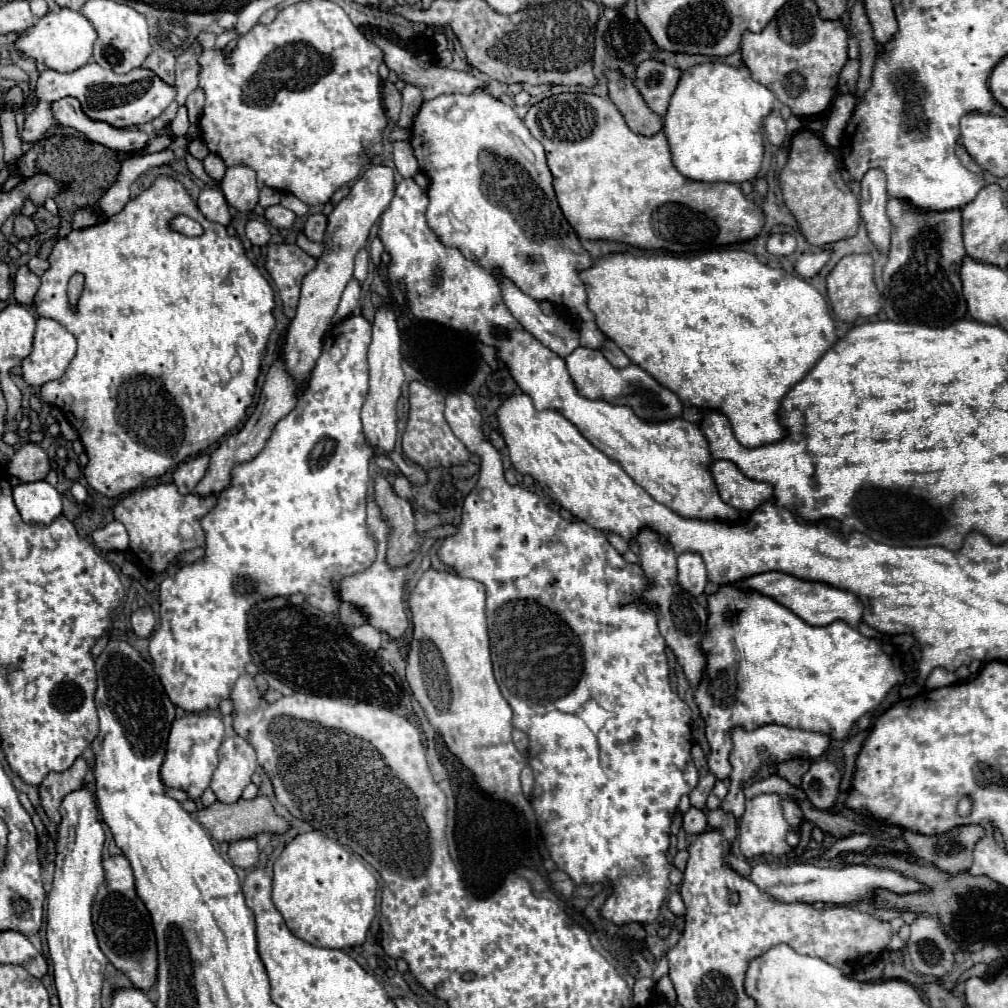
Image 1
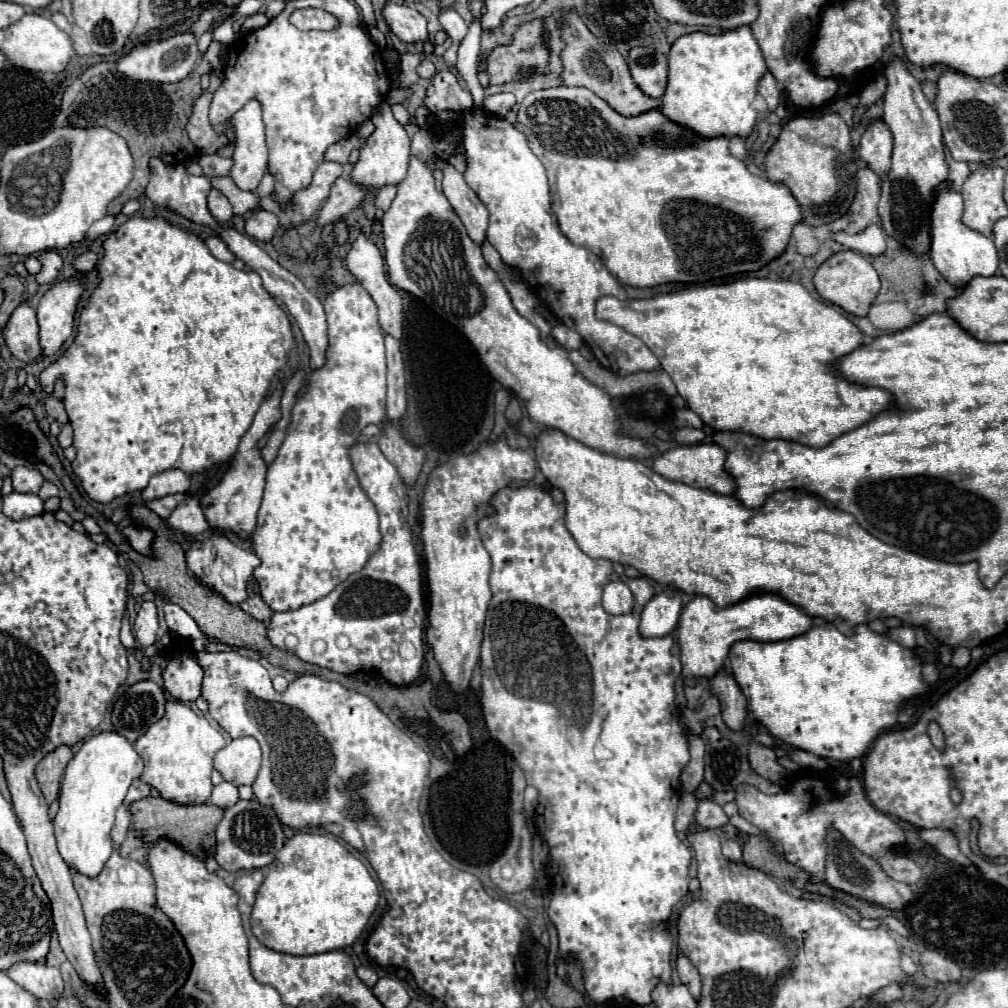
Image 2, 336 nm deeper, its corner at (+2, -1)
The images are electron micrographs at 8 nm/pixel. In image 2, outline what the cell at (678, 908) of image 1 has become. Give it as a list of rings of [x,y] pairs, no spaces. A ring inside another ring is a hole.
[[[679,953],[679,957],[677,957],[677,973],[679,973],[681,983],[685,983],[685,987],[689,987],[691,995],[695,999],[699,999],[699,993],[701,993],[701,977],[699,977],[695,965],[683,953]]]

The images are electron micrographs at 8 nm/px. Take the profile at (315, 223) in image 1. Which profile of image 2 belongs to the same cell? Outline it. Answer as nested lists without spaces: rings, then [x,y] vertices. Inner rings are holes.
[[[339,177],[333,183],[327,201],[323,203],[323,207],[317,213],[317,225],[325,227],[325,225],[337,221],[339,217],[347,215],[351,209],[361,205],[363,197],[365,197],[365,191],[361,187],[353,185],[349,179]]]

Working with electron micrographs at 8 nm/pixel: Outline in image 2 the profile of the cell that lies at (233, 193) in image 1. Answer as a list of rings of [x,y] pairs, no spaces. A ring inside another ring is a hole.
[[[253,99],[233,115],[235,151],[231,179],[239,189],[255,191],[267,171],[265,125],[261,119],[261,105]]]

